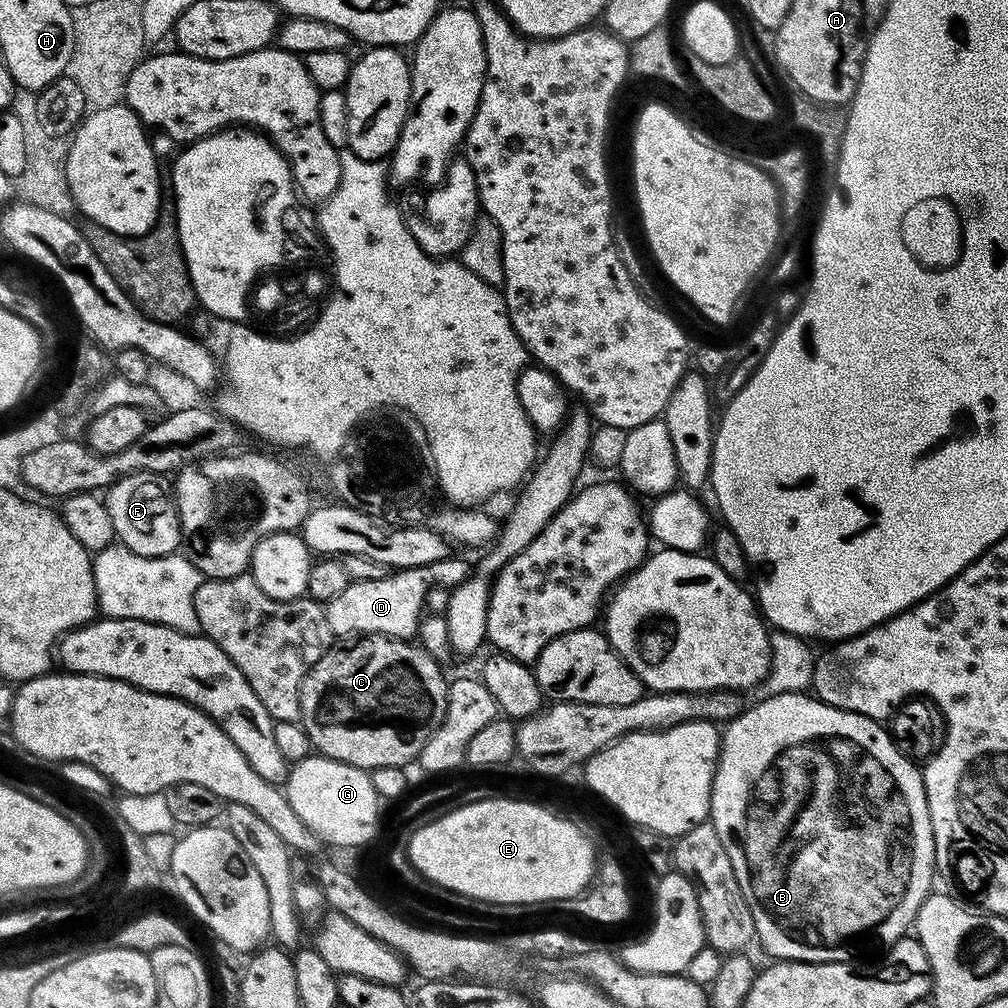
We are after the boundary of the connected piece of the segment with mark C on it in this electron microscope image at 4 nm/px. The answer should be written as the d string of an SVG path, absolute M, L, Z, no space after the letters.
M364 634L348 643L352 642L353 644L348 644L345 648L339 648L339 646L329 648L326 654L322 654L322 658L318 658L318 662L314 662L314 666L306 674L306 678L302 678L299 723L303 724L313 749L321 756L337 760L338 762L346 762L350 766L365 770L381 768L382 766L404 768L408 766L411 760L413 763L419 757L422 746L426 746L426 742L432 737L434 730L442 722L442 718L446 714L449 681L447 679L444 680L443 674L440 673L443 672L442 665L425 648L421 648L419 643L413 642L411 639L396 640L393 636Z

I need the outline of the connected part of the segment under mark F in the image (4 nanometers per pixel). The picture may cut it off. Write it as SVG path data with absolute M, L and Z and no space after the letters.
M131 472L112 487L103 497L110 518L114 522L116 540L134 554L146 558L170 556L182 541L180 514L176 511L173 493L164 485L165 477L154 472Z

